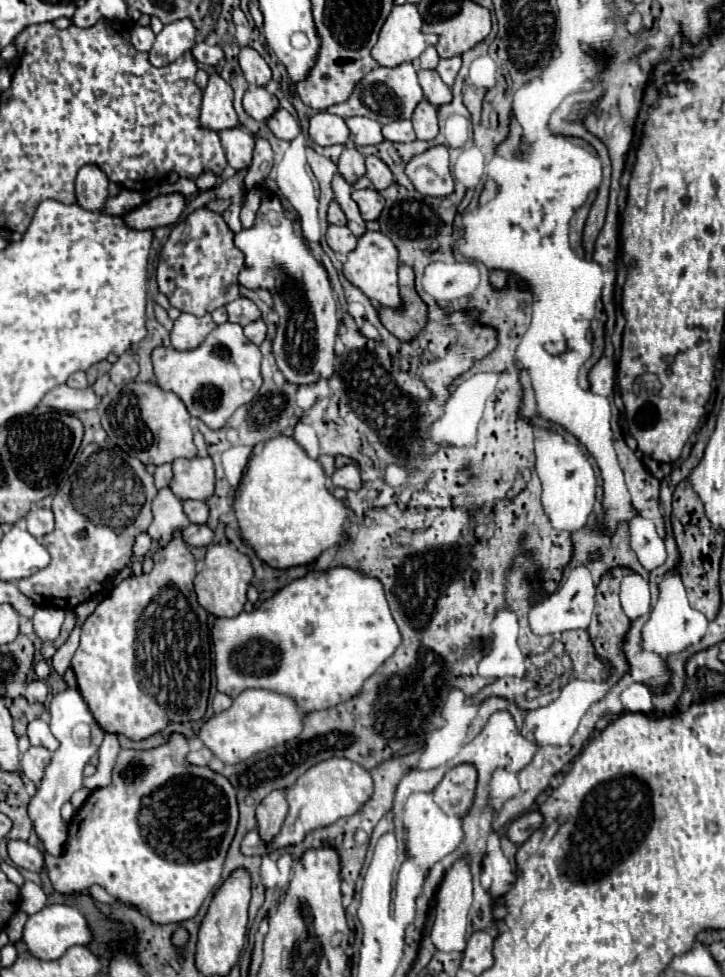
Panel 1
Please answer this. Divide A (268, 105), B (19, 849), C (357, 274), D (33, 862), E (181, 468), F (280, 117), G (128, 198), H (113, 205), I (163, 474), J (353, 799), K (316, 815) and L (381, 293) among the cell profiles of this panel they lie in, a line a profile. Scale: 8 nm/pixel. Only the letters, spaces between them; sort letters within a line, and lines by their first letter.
A
B D
C L
E
F
G H
I
J K

